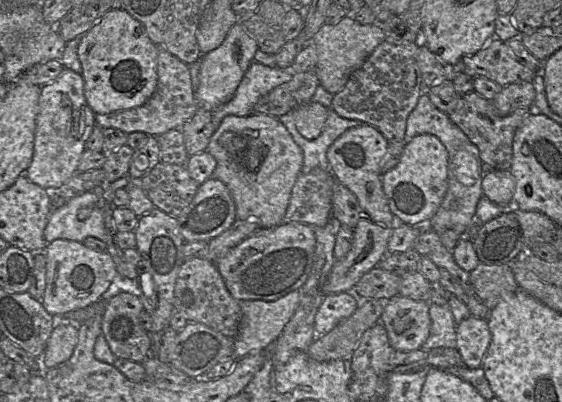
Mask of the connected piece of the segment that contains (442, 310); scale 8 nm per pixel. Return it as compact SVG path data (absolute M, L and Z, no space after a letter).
M430 304L431 328L428 339L420 349L431 350L438 347L457 349L456 323L449 305Z

